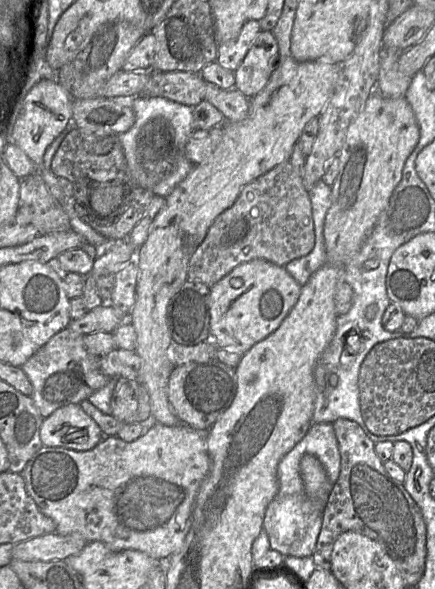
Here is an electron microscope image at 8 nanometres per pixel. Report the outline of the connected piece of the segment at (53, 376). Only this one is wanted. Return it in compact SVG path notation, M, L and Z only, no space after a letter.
M67 327L53 335L21 366L33 387L31 398L43 418L60 407L80 404L108 383L110 378L100 371L98 358L86 350L83 335Z

